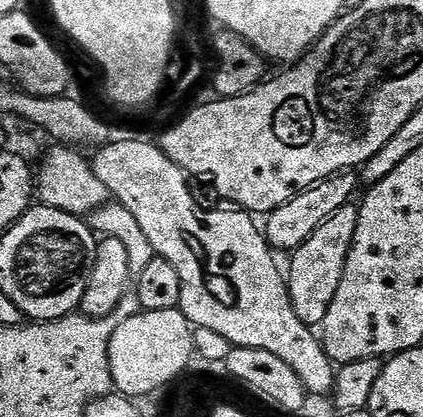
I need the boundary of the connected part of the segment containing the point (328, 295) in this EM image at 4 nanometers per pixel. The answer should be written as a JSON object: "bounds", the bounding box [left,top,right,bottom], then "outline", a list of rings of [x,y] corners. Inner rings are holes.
{"bounds":[287,205,359,329],"outline":[[[350,205],[335,209],[303,245],[292,252],[287,267],[287,282],[291,305],[295,309],[295,317],[308,327],[317,329],[327,317],[327,309],[331,309],[331,301],[335,301],[335,293],[339,293],[339,281],[343,281],[343,269],[347,265],[347,257],[351,253],[351,245],[355,241],[355,229],[359,225],[358,208]]]}

